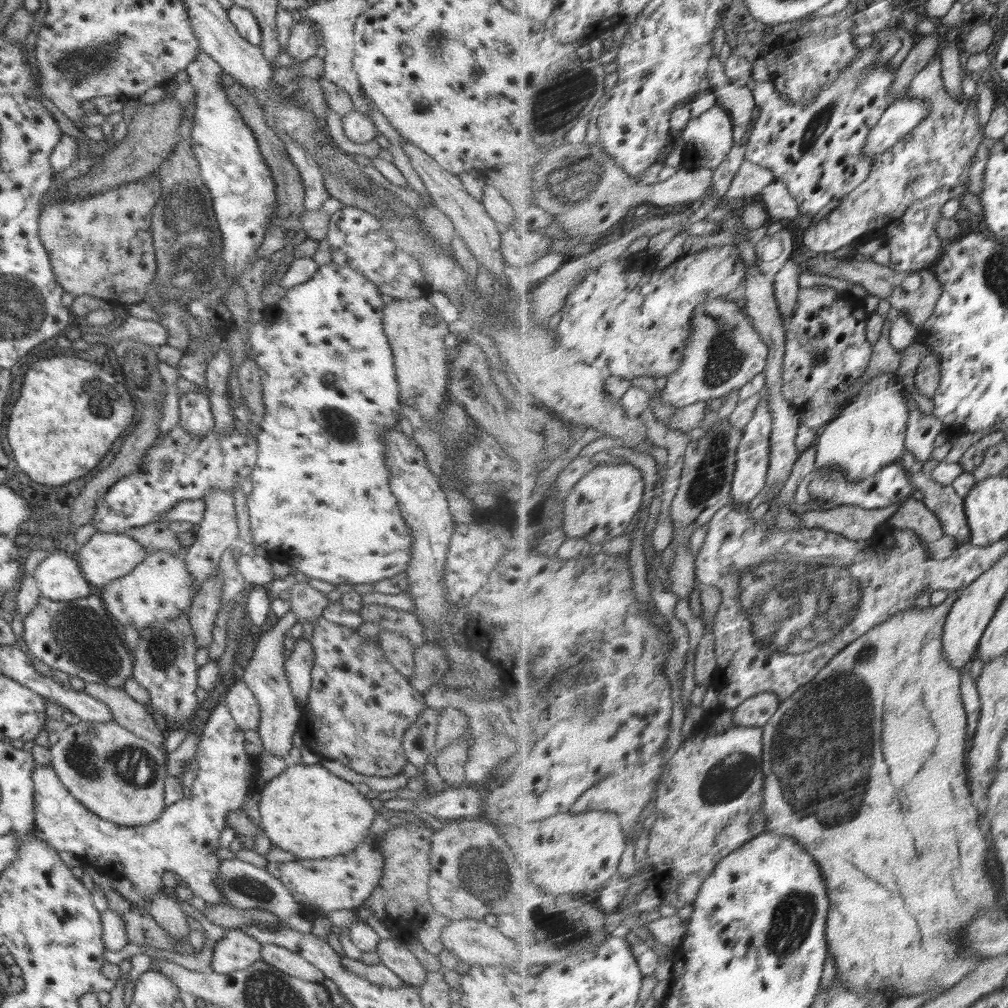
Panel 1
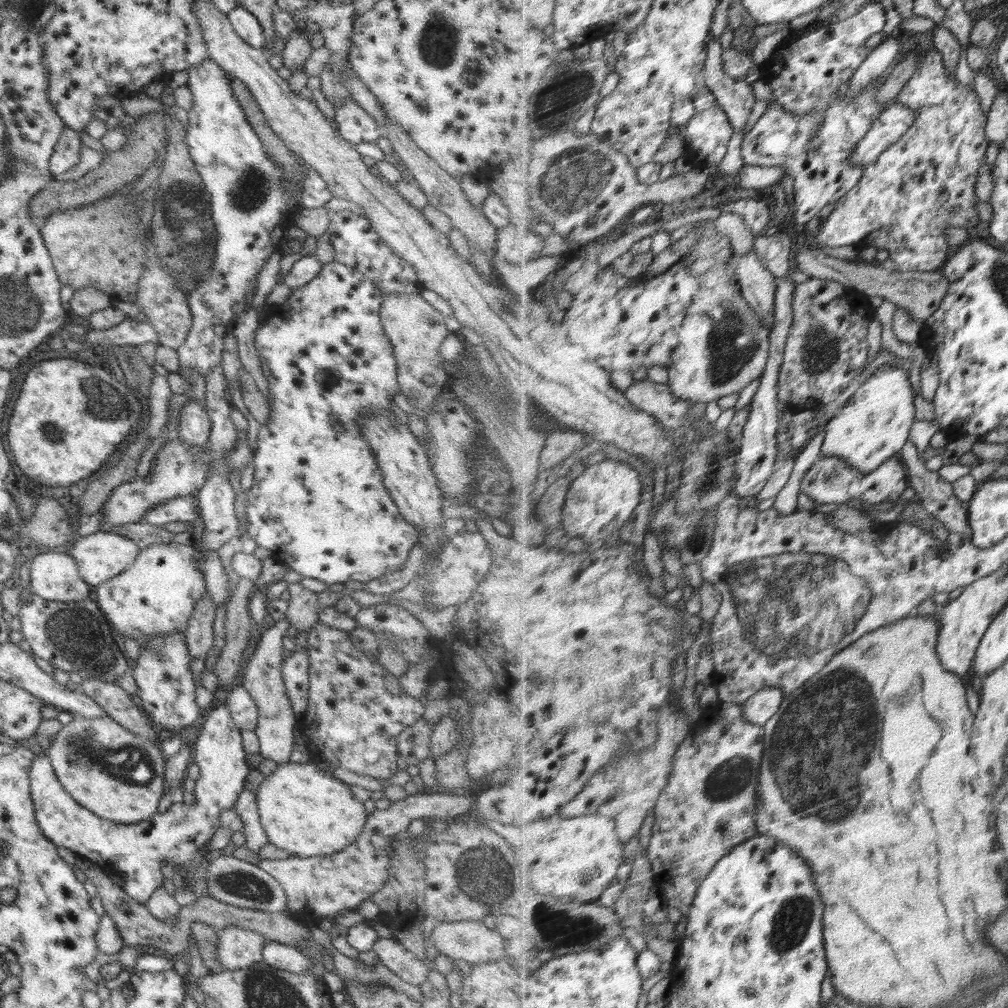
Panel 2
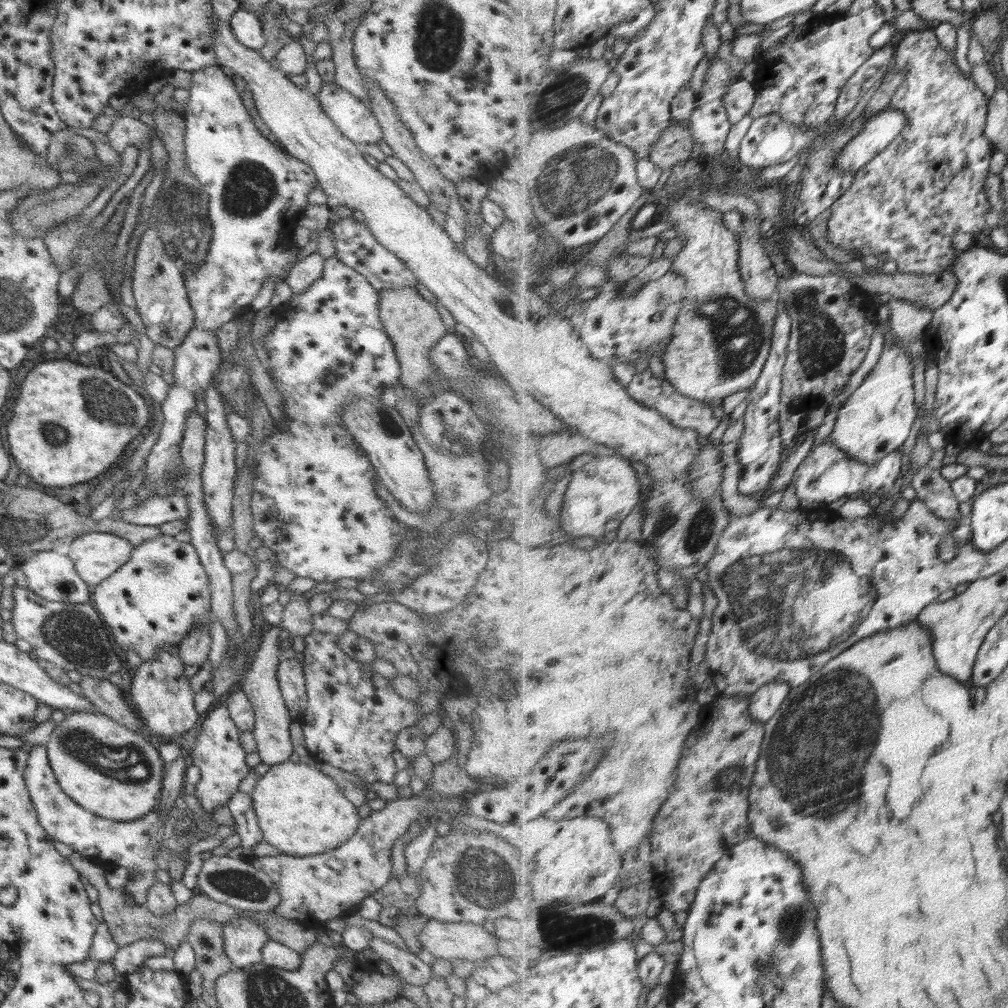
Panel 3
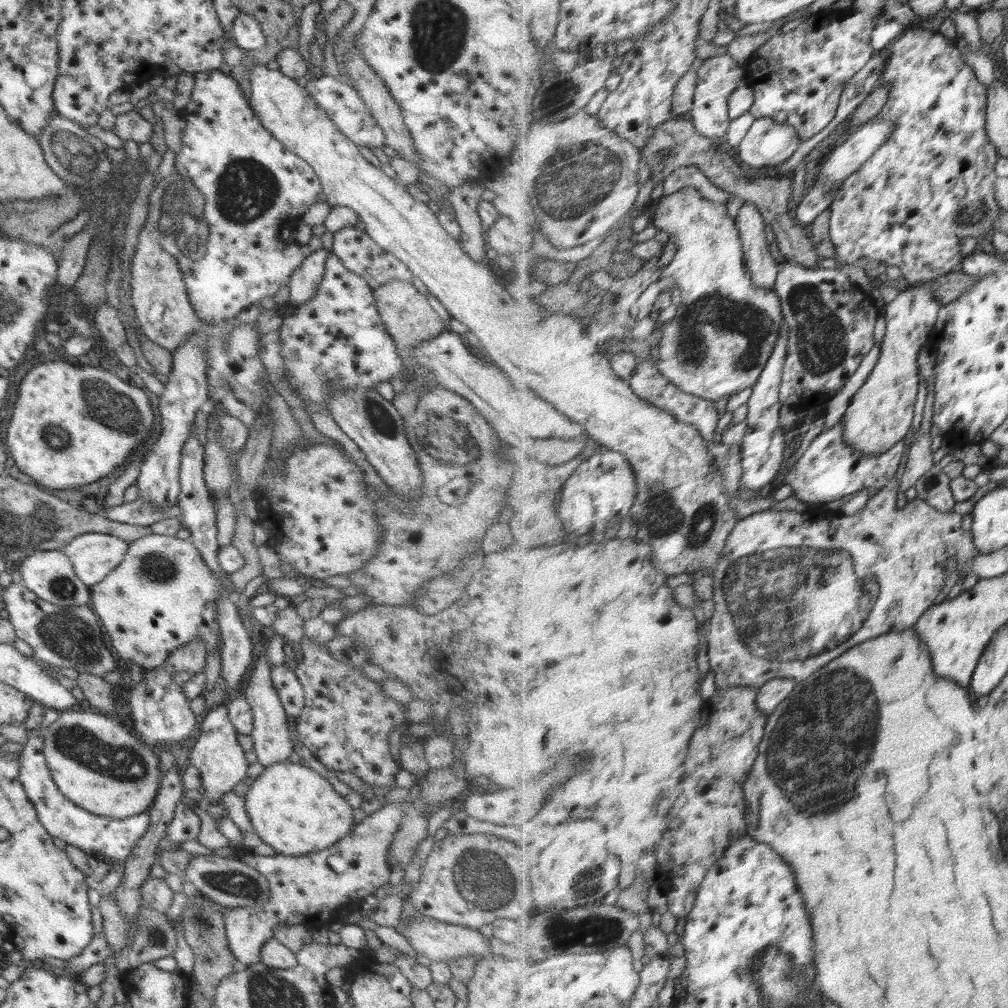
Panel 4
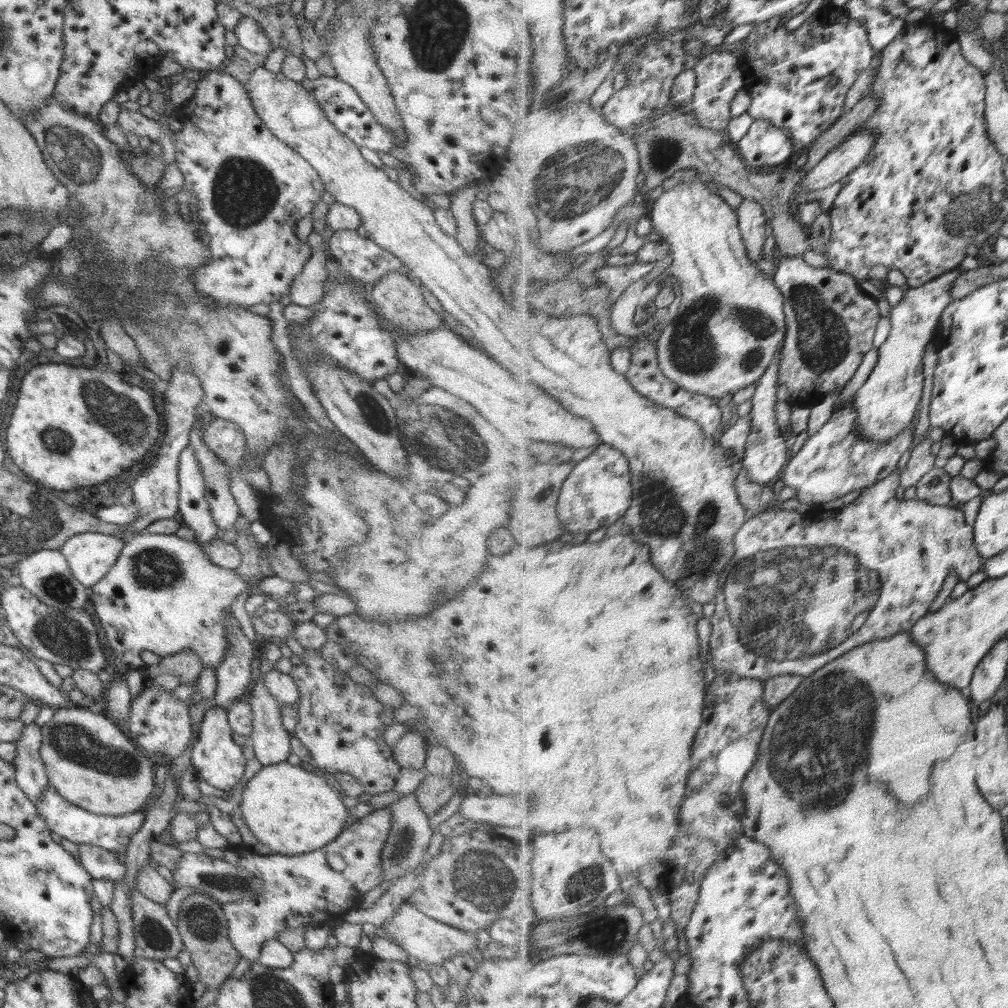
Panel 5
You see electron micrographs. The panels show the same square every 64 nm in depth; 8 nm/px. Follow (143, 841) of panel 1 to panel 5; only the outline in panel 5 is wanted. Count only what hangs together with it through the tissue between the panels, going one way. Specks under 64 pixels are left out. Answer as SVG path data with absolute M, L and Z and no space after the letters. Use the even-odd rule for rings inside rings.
M214 705L203 714L198 742L191 747L191 766L197 770L197 774L200 774L202 781L218 790L231 790L244 776L247 759L242 753L242 747L237 746L233 741L232 734L228 724L227 710ZM36 723L22 728L22 737L16 742L16 757L13 759L15 766L16 784L24 791L30 802L36 806L39 815L44 819L47 827L52 831L78 844L93 844L101 846L114 854L126 854L128 843L133 834L136 834L144 824L145 813L140 810L129 812L122 816L108 816L94 814L79 806L68 802L60 796L60 793L51 785L47 777L41 756L42 732Z

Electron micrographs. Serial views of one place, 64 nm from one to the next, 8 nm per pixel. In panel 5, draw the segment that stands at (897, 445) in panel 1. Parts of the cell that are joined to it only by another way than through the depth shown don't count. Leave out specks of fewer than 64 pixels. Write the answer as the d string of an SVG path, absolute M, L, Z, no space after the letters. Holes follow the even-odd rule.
M956 269L935 281L918 288L910 288L904 298L891 310L892 330L882 344L879 363L868 382L856 395L857 432L873 442L890 442L900 436L912 423L916 422L918 404L924 394L924 352L935 338L936 326L941 324L942 312L955 298L951 290L962 270Z

